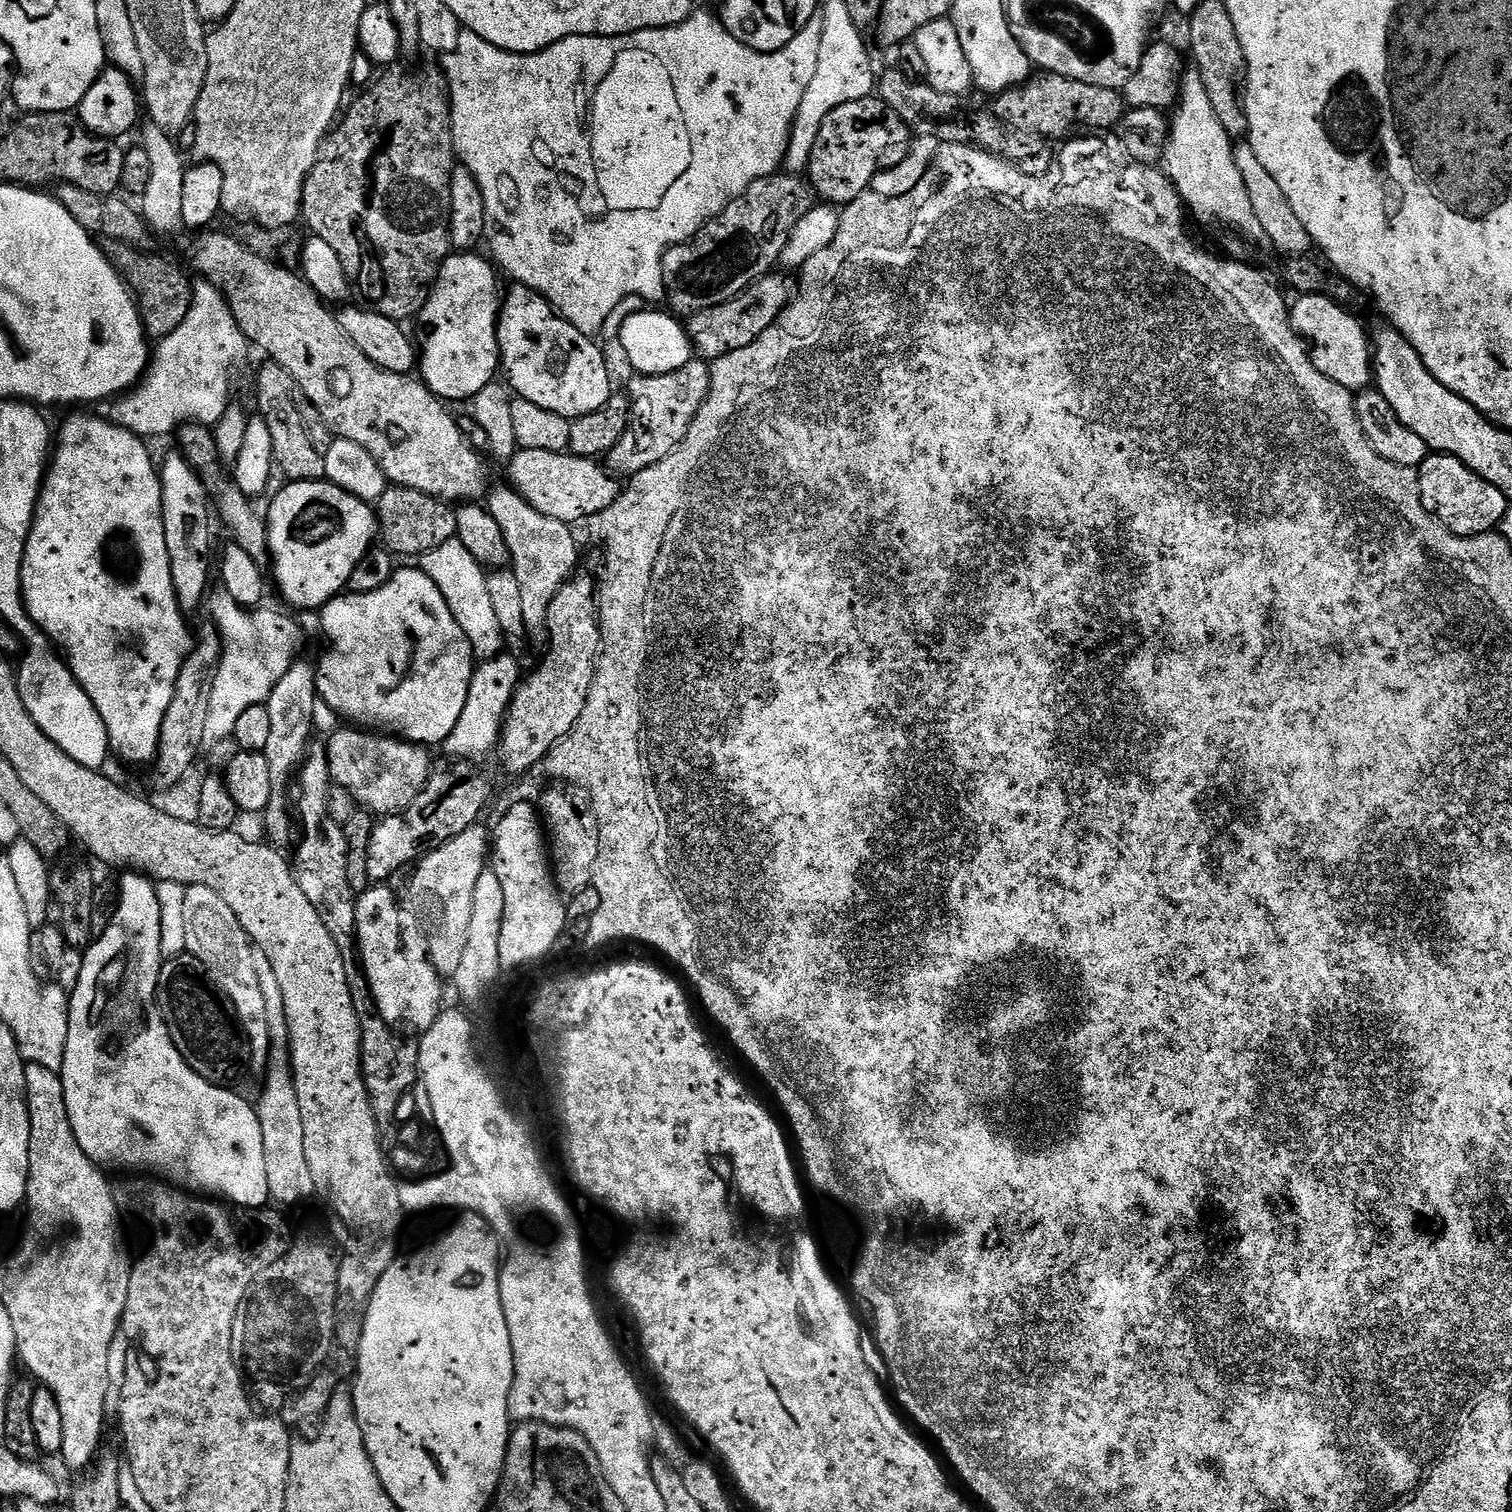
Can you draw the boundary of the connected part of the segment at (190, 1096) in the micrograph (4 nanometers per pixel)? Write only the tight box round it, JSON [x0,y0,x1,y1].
[60,871,270,1208]

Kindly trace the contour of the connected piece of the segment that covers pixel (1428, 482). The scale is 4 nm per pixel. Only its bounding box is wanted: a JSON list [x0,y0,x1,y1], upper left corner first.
[1420,454,1510,536]

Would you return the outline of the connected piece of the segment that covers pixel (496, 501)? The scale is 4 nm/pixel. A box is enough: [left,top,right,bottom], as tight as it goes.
[486,487,578,641]

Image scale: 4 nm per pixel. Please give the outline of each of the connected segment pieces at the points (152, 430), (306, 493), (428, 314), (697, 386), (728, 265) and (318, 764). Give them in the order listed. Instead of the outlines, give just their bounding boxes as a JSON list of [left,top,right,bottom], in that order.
[[106,278,250,440],[268,480,378,609],[418,250,502,402],[606,358,712,478],[662,170,814,314],[294,743,357,954]]

